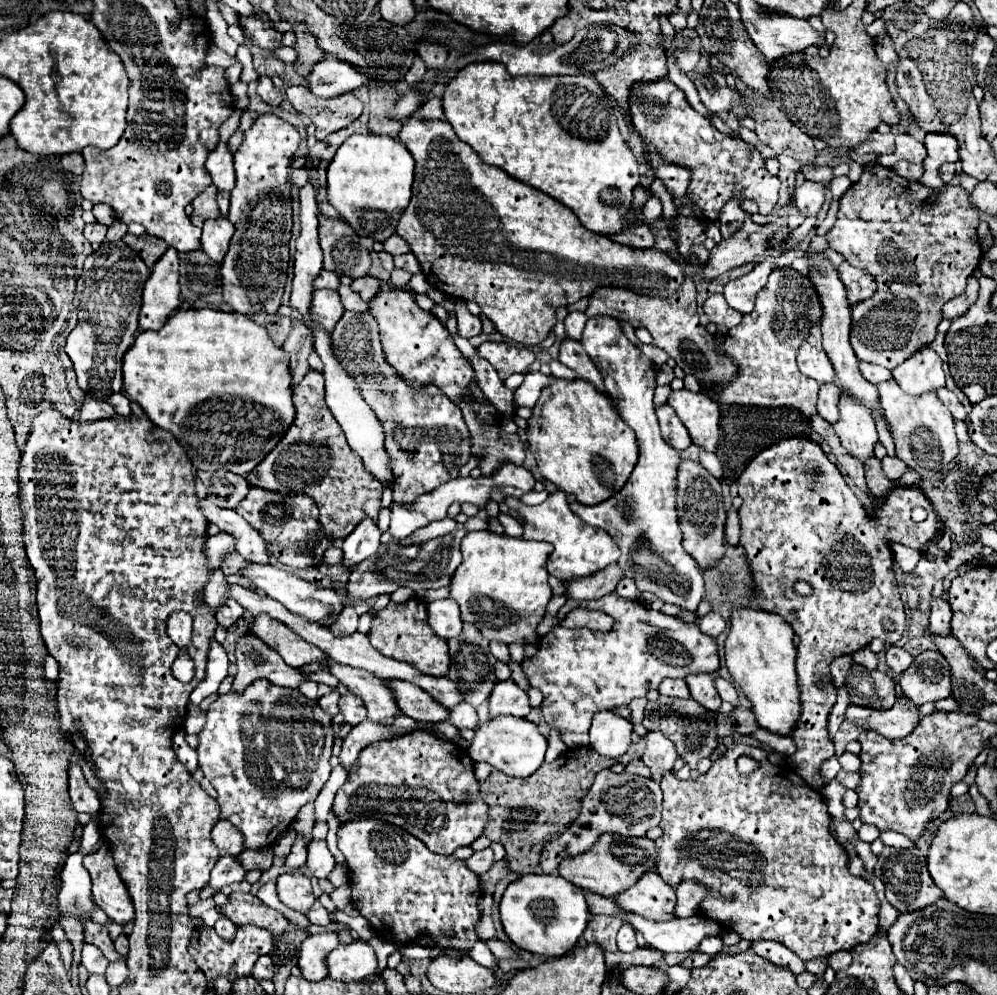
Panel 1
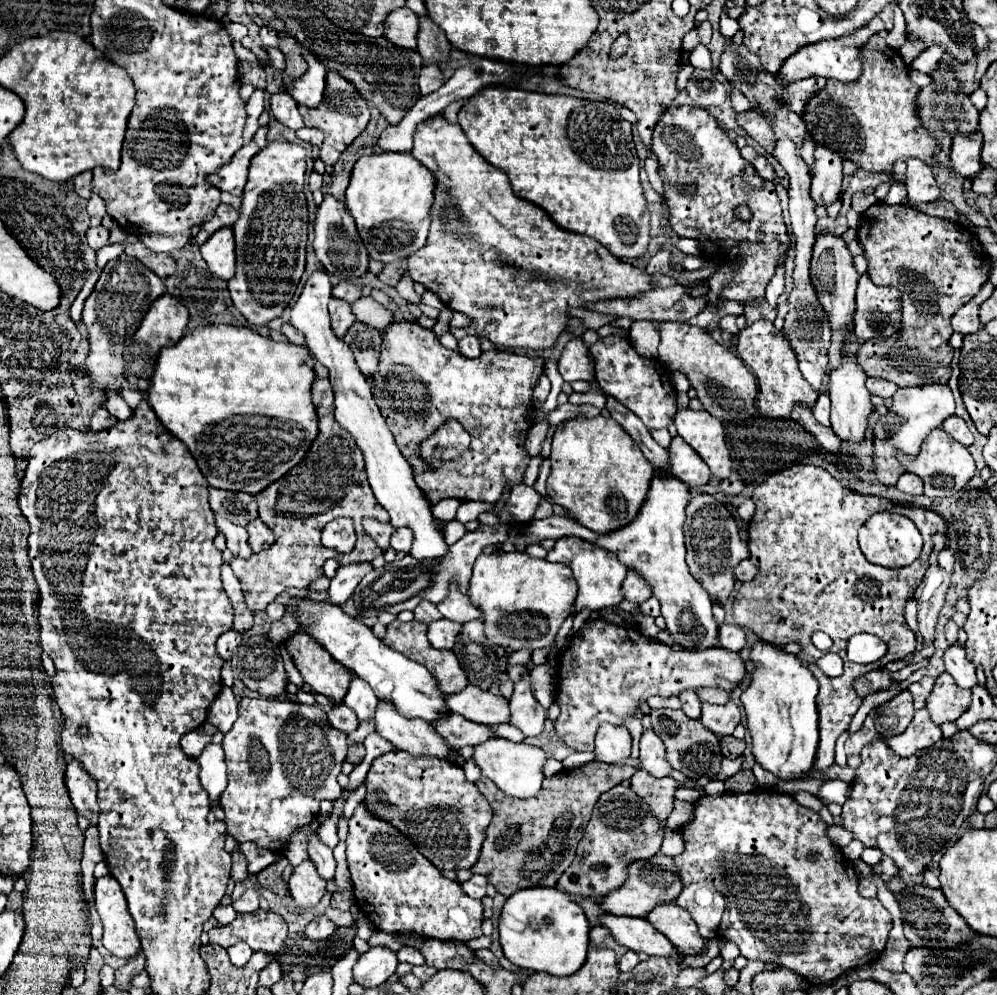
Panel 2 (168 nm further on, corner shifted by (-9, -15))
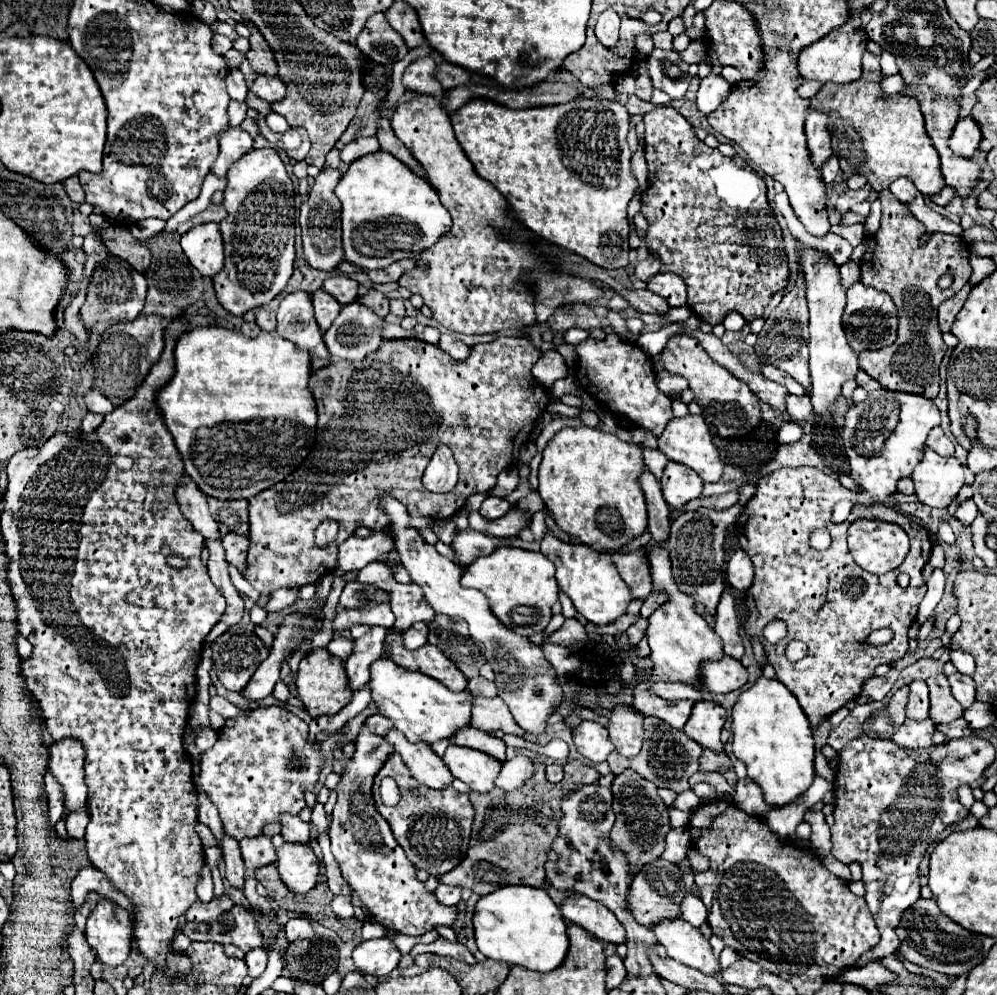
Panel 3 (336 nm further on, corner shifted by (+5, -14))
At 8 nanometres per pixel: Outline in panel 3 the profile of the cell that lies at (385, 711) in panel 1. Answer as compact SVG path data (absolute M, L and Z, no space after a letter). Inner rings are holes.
M391 729L385 733L387 743L393 745L393 749L401 755L403 763L409 767L413 777L431 787L431 789L441 789L451 785L453 775L449 773L449 767L445 761L431 749L429 743L409 743L401 731Z

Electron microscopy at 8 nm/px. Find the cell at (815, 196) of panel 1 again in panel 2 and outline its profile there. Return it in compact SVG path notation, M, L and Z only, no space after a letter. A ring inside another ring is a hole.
M817 144L811 166L811 196L817 206L829 206L837 200L843 182L843 158L831 152L827 146Z

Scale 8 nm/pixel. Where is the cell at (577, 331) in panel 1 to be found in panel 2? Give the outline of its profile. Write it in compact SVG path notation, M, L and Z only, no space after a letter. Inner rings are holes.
M573 338L561 352L557 370L565 382L587 380L593 382L593 360L581 338Z

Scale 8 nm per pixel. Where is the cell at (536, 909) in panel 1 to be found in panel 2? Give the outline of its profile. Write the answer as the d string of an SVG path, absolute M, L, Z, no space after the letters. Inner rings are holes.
M527 888L507 898L499 916L499 942L509 962L533 972L569 976L579 970L587 956L589 922L569 894L557 888Z

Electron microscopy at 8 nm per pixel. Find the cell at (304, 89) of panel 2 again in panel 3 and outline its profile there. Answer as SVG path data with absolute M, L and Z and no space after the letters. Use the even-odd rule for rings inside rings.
M275 75L275 77L257 77L255 83L249 87L257 97L265 99L267 103L281 101L287 95L287 85Z

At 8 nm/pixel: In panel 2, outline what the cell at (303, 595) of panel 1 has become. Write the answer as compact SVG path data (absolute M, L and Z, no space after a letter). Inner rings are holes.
M293 600L297 602L297 620L305 626L305 630L315 636L319 644L327 648L327 652L351 670L355 676L363 678L375 692L379 700L387 700L387 704L395 704L397 712L407 718L421 718L427 722L435 722L449 714L445 694L439 690L435 676L423 666L407 656L391 650L389 646L379 640L369 626L359 622L357 618L345 614L339 606L327 602L313 602L313 600Z

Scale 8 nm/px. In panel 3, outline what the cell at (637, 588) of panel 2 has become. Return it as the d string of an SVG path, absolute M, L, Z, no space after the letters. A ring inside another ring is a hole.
M643 551L613 553L611 559L613 559L621 579L631 589L631 597L645 599L651 593L651 575L649 575L649 565L645 563Z

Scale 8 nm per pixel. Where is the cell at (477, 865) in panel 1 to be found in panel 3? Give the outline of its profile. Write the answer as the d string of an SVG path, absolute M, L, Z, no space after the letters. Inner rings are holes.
M439 885L435 889L437 899L441 899L441 903L445 905L457 905L461 901L461 887L459 885Z

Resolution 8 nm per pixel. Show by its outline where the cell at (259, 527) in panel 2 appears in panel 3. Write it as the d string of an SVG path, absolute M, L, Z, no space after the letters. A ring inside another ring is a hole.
M227 533L227 535L223 535L221 543L227 551L227 561L233 563L239 569L239 573L243 573L243 569L245 569L245 551L249 547L249 537L237 535L237 533Z

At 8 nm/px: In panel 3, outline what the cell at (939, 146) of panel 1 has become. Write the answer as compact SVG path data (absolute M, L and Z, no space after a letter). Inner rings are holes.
M965 117L965 119L959 119L951 137L949 137L949 149L963 157L963 159L969 159L973 155L973 151L979 147L979 141L981 141L981 131L975 123L973 117Z

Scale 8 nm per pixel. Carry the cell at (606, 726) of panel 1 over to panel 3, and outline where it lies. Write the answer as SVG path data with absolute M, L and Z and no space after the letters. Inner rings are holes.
M595 721L579 723L573 733L573 743L575 743L577 751L593 763L605 761L607 755L615 749L609 739L607 729Z

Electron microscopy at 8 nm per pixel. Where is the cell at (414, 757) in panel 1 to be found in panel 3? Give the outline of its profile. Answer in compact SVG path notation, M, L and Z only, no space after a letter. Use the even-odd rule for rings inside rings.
M397 753L389 755L383 767L377 773L377 783L373 789L375 795L375 805L379 809L379 815L389 823L397 843L403 847L407 859L417 867L427 871L429 875L443 875L455 869L461 859L467 855L469 847L469 837L471 837L471 825L473 825L473 807L467 795L457 793L453 787L445 789L431 789L425 785L419 785L413 777L409 777L409 769L401 761ZM389 775L397 777L397 783L401 785L401 801L395 807L385 807L377 795L379 781ZM417 787L417 795L411 795L409 789Z

